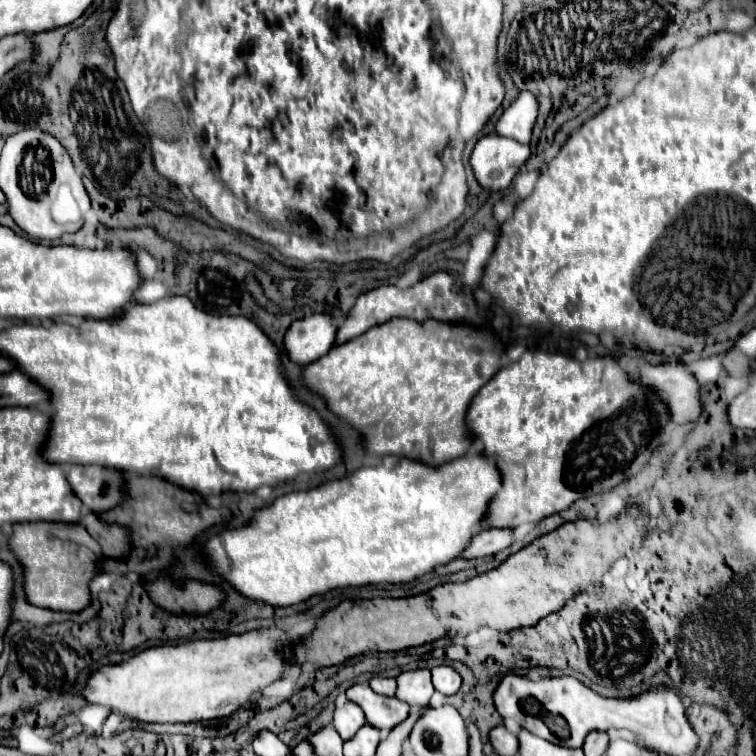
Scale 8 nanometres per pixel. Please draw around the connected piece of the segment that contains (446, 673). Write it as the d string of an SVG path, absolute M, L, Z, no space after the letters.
M440 665L432 669L432 683L436 687L436 691L444 693L444 695L454 695L460 689L462 677L458 675L458 671L450 665Z

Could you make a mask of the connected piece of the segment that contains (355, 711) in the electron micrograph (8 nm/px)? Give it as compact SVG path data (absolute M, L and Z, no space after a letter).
M348 701L344 707L334 711L334 723L336 723L336 731L340 733L340 737L344 741L348 741L348 739L352 739L352 735L356 735L356 731L360 727L366 725L364 711L360 711L360 707L356 707L356 703Z

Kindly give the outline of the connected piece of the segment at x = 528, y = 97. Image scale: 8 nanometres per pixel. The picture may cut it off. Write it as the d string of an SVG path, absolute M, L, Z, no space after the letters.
M522 91L520 97L498 119L496 133L502 137L516 139L518 143L530 143L536 113L538 113L536 97L528 91Z

